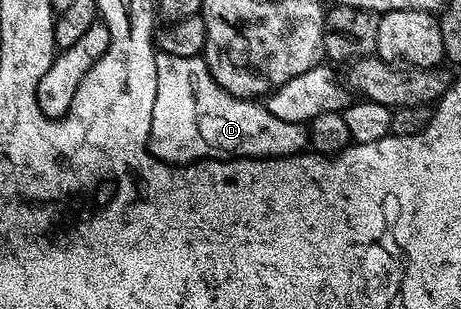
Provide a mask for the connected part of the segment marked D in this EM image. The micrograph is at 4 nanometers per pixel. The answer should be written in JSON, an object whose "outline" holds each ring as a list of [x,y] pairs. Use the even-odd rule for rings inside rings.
{"outline":[[[157,52],[156,66],[158,67],[158,95],[154,95],[154,115],[152,126],[148,136],[148,150],[160,161],[167,165],[190,165],[193,161],[205,159],[235,159],[237,157],[290,157],[305,148],[310,141],[310,133],[304,125],[298,123],[286,123],[286,119],[278,119],[278,115],[270,115],[270,111],[259,100],[247,97],[235,97],[227,93],[219,83],[210,75],[203,56],[183,57],[182,55],[170,55],[169,53]]]}

